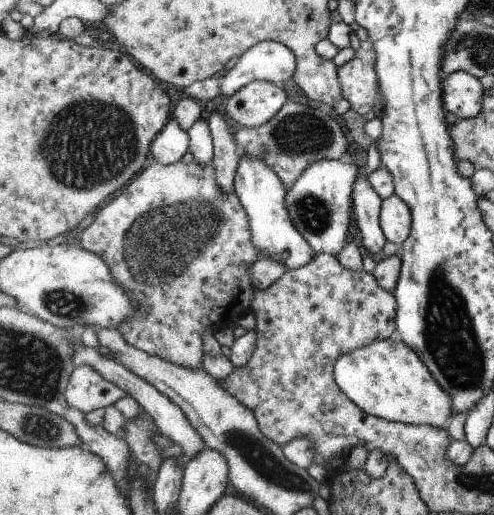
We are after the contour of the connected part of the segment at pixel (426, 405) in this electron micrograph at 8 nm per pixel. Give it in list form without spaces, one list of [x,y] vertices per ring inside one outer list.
[[[388,338],[342,354],[334,364],[333,376],[342,392],[371,415],[438,430],[453,418],[452,398],[438,386],[438,380],[414,349],[398,340]]]

